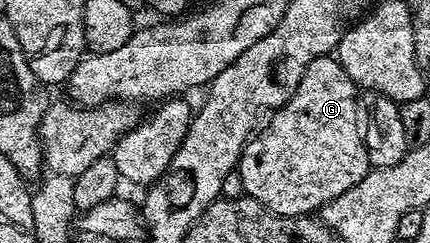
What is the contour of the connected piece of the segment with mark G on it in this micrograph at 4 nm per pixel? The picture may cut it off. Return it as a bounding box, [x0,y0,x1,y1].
[238,55,370,216]

